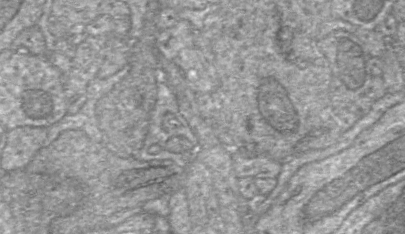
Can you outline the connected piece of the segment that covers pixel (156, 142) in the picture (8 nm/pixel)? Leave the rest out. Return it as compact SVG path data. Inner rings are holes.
M159 78L148 132L142 148L135 153L134 157L142 161L171 160L187 165L195 152L176 153L168 150L166 143L174 136L185 137L198 147L198 138L180 113L178 99L174 91L163 78Z

